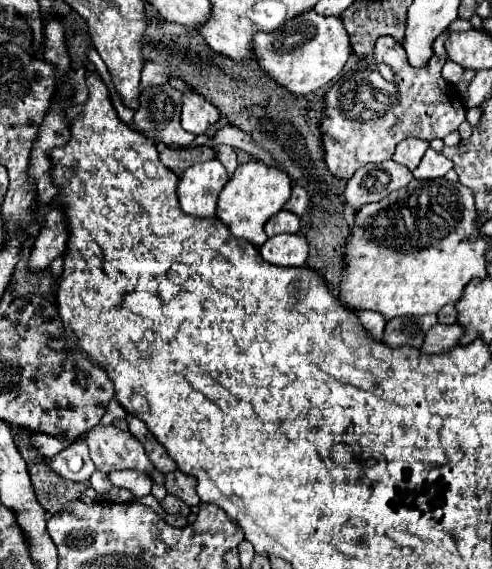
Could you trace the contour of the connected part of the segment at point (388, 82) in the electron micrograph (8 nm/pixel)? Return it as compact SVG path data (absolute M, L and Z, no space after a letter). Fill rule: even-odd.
M379 37L375 41L375 61L359 61L353 71L343 71L335 79L327 91L327 107L321 123L325 163L333 177L347 181L359 167L391 159L393 147L407 137L433 141L457 131L465 121L465 105L459 91L441 77L445 61L433 55L429 67L417 71L405 63L405 49L399 41ZM383 65L389 67L389 75L381 71ZM355 73L365 75L353 77Z

